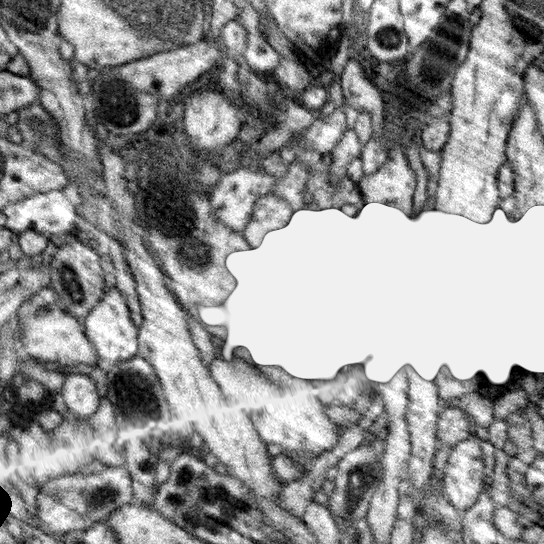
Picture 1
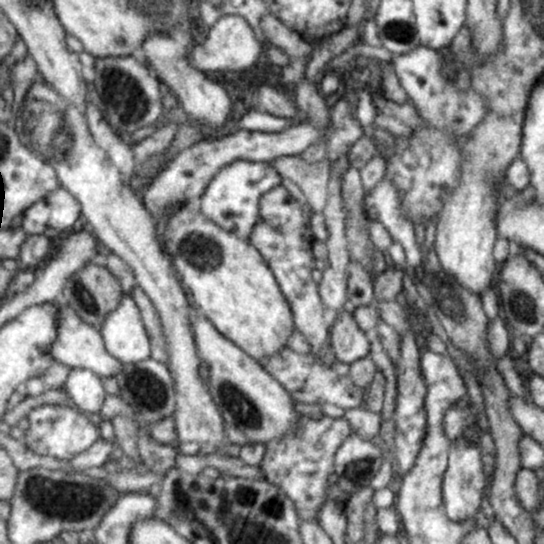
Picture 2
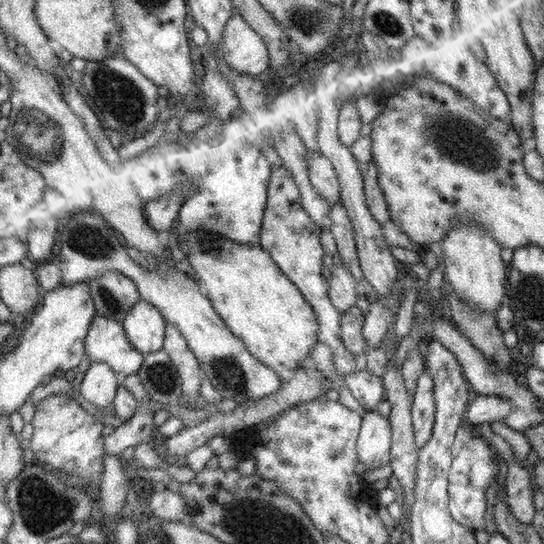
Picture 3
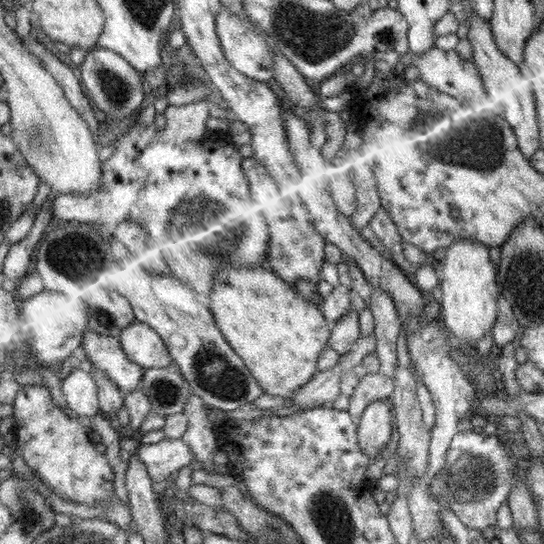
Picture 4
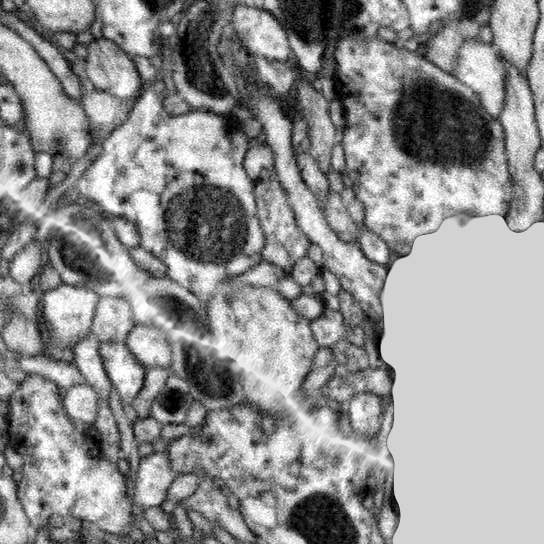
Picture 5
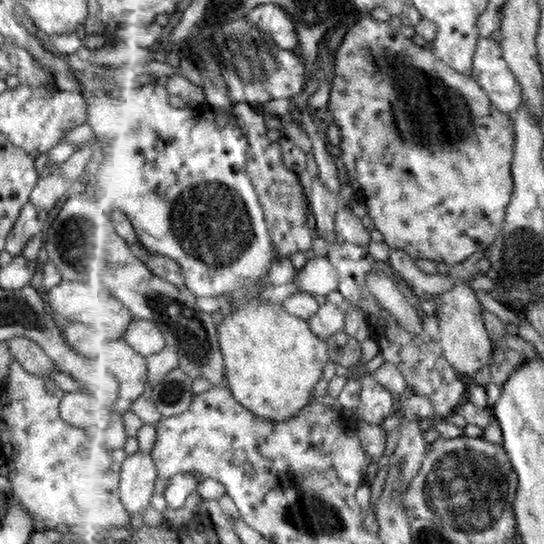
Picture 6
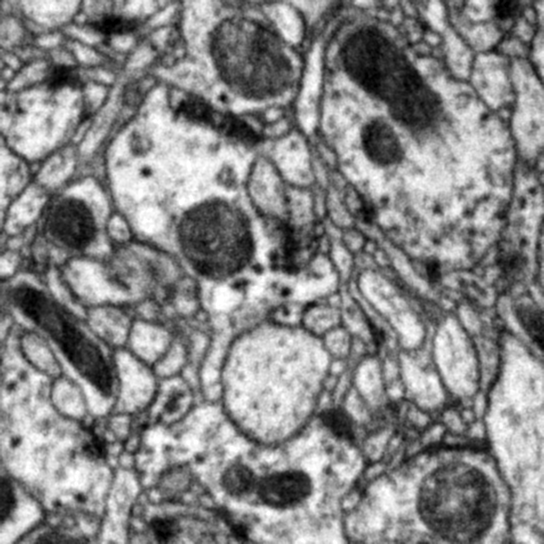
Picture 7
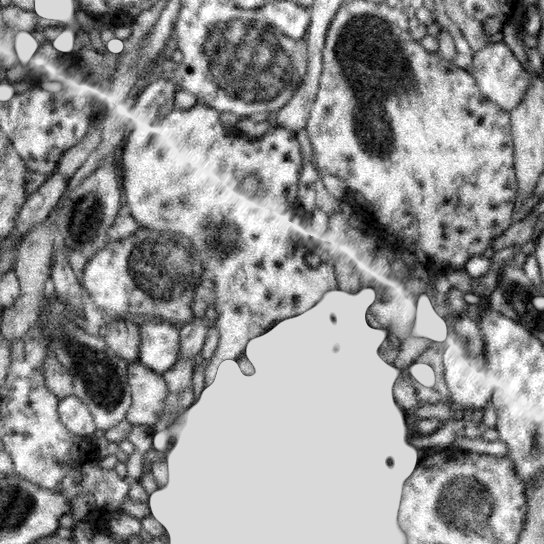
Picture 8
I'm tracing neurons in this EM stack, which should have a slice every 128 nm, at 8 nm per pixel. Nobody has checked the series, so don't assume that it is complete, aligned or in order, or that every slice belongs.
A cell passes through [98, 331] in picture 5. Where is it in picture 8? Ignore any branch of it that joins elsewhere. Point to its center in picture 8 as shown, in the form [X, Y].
[124, 338]

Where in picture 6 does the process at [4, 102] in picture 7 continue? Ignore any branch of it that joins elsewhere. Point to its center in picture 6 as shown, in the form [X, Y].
[35, 122]

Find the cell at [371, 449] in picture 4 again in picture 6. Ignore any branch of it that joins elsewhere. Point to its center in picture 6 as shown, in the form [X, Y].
[377, 404]

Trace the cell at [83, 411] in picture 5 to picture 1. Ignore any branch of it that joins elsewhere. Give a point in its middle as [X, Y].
[79, 393]

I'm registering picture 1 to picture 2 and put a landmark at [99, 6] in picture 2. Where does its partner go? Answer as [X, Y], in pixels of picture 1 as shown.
[96, 14]

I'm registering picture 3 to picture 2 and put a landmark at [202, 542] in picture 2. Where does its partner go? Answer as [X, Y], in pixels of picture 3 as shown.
[203, 530]

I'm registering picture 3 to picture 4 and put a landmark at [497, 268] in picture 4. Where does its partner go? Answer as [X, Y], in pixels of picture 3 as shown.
[505, 271]

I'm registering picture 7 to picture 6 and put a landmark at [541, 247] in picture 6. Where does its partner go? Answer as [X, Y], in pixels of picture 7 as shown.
[534, 255]

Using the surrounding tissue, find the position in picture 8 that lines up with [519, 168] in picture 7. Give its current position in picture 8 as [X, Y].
[520, 163]

